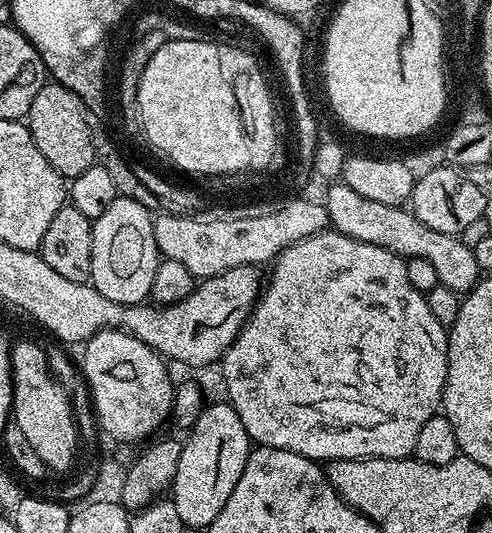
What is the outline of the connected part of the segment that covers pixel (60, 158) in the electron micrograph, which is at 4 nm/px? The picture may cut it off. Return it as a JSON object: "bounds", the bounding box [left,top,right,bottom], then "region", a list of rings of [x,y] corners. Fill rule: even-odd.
{"bounds":[26,81,97,181],"region":[[[55,81],[45,82],[44,87],[38,89],[38,97],[34,97],[34,101],[30,101],[30,109],[26,116],[26,126],[30,137],[34,137],[34,145],[38,145],[38,153],[42,153],[42,157],[46,157],[46,161],[50,161],[53,169],[66,181],[78,177],[78,173],[86,173],[86,169],[90,169],[97,162],[92,140],[93,124],[88,123],[88,118],[90,115],[84,102],[73,91]]]}

